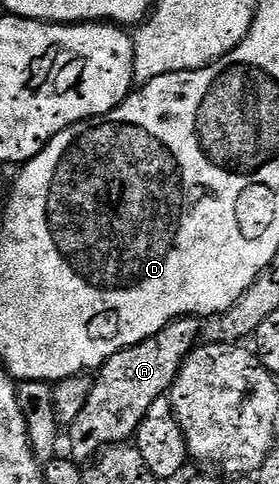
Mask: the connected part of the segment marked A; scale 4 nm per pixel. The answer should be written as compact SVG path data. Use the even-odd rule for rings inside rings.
M189 315L181 317L178 321L171 321L165 329L158 331L150 339L132 345L129 349L118 351L102 366L98 373L100 379L95 380L88 402L82 407L76 421L70 425L72 449L77 453L77 455L75 454L77 458L92 456L92 458L95 458L101 451L135 438L140 426L148 418L148 412L152 404L161 400L171 390L176 383L176 377L179 376L180 370L184 366L184 361L188 358L188 354L201 344L202 321L201 325L200 321L201 318L196 315Z

